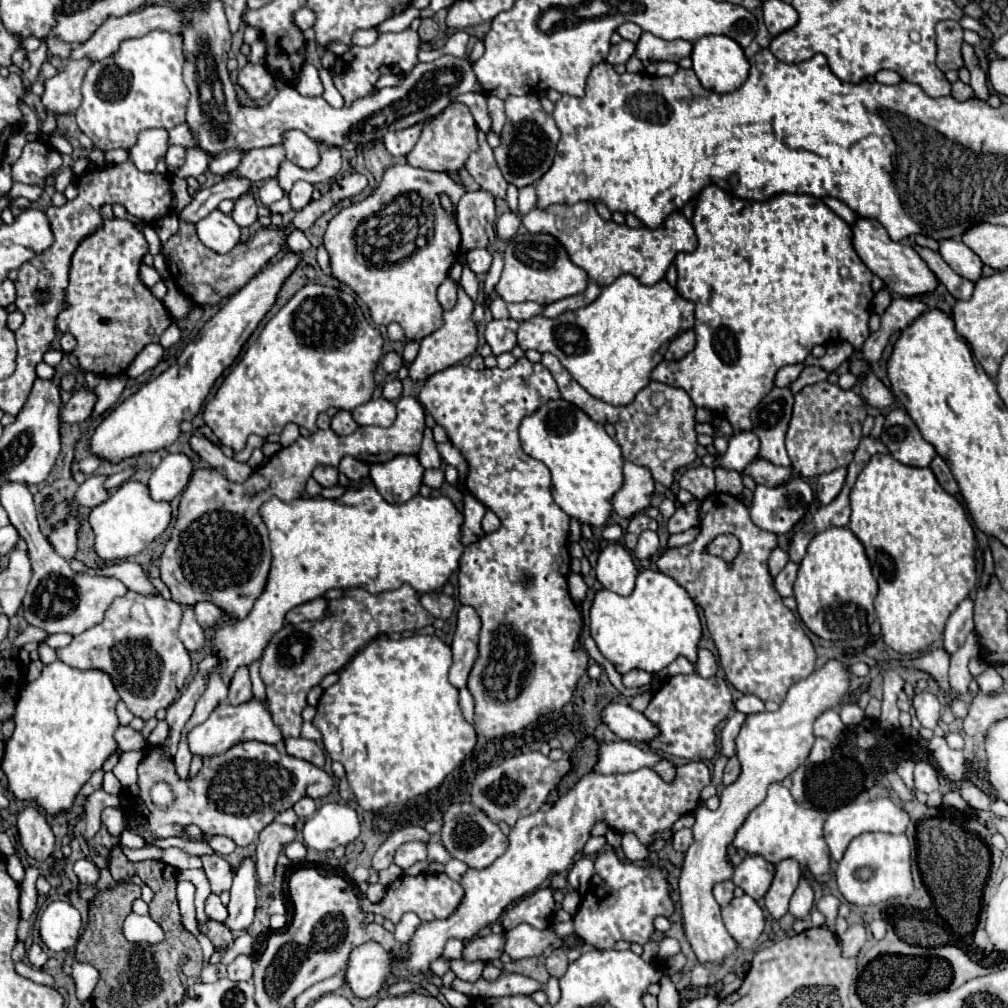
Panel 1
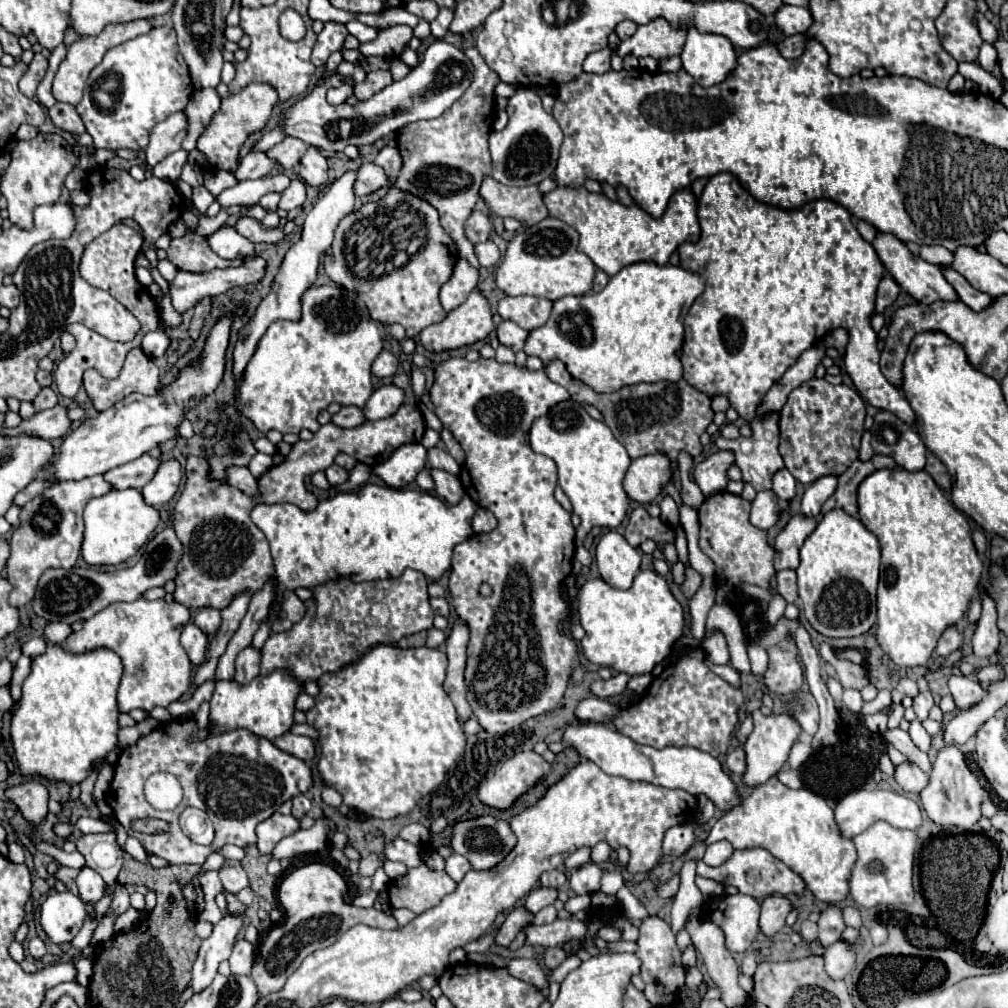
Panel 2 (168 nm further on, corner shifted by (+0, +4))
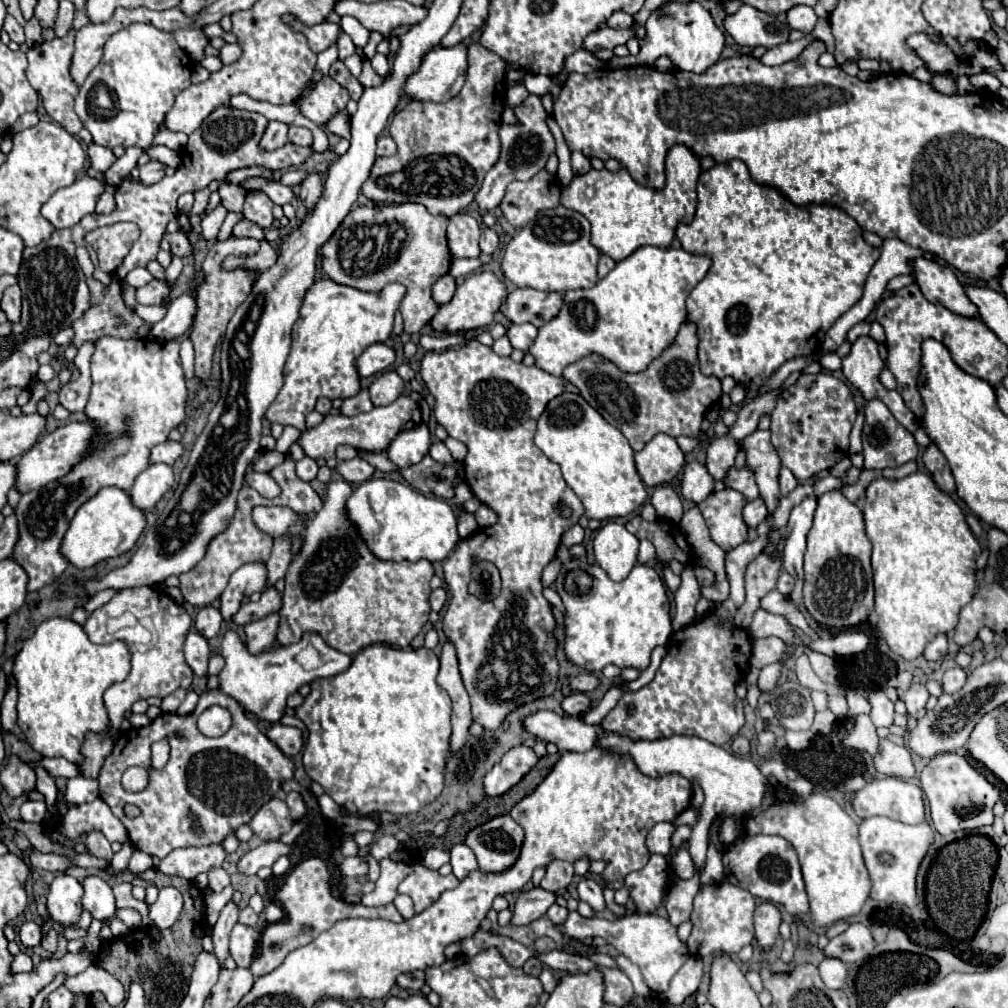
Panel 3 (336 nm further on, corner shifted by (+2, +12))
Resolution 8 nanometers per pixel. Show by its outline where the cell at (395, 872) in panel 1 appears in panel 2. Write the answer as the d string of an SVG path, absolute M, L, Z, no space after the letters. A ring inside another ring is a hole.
M384 861L384 871L386 871L386 875L390 877L390 879L398 879L398 877L402 877L408 869L406 869L406 865L404 863L398 863L398 861Z

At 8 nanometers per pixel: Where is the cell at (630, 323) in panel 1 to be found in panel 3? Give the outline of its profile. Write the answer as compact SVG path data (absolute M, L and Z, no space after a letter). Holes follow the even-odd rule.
M652 245L636 249L630 257L618 261L616 267L592 289L576 289L564 293L562 311L550 323L540 327L538 337L530 347L530 353L536 357L536 367L560 377L566 365L590 353L598 353L604 359L616 363L626 373L644 371L648 363L674 341L680 325L686 321L686 297L690 289L704 279L710 263L712 261L706 255L694 255L684 249L658 249Z

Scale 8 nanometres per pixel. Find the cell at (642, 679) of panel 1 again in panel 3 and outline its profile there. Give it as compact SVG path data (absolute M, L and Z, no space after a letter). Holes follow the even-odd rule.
M580 673L576 677L570 679L568 687L572 691L580 691L580 693L588 693L588 691L594 691L598 687L598 679L592 675L592 673Z

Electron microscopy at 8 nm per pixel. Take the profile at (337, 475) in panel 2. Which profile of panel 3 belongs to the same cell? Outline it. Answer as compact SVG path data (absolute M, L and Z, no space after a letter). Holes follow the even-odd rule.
M356 457L356 459L350 459L350 461L342 461L342 463L336 467L336 471L344 477L344 481L348 481L348 483L352 483L352 485L360 485L360 483L364 483L366 479L372 477L374 467L372 467L368 461L364 461L362 457Z

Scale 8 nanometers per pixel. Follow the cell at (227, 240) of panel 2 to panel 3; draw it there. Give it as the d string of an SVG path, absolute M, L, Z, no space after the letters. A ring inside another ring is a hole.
M230 237L226 241L214 241L210 245L210 251L208 251L208 257L204 259L202 263L202 269L204 269L204 275L206 275L206 283L198 289L196 293L196 303L198 303L198 313L194 317L194 325L190 329L190 339L194 343L194 349L196 349L196 377L206 381L210 379L210 373L212 373L212 355L214 355L214 349L216 349L216 343L220 341L220 337L224 335L226 331L226 325L230 321L230 317L234 315L234 311L238 309L238 305L248 297L258 273L252 273L248 269L234 269L234 271L224 271L222 269L222 261L228 257L228 255L236 255L236 257L250 257L258 251L260 243L256 239L236 239L236 237Z

